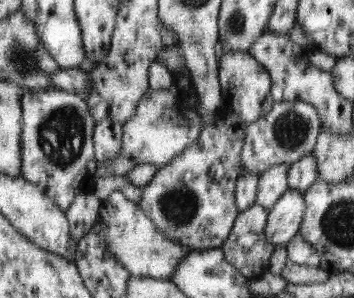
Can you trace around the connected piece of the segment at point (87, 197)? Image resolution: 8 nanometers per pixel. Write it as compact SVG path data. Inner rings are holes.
M94 193L82 194L74 198L74 202L65 211L70 225L70 241L78 244L92 225L99 219L101 199Z

